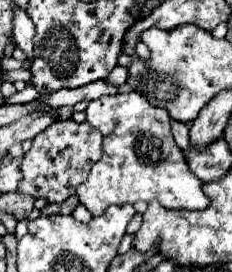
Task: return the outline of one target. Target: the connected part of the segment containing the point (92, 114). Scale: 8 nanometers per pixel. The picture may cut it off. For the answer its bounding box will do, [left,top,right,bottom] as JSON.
[77,92,211,216]

